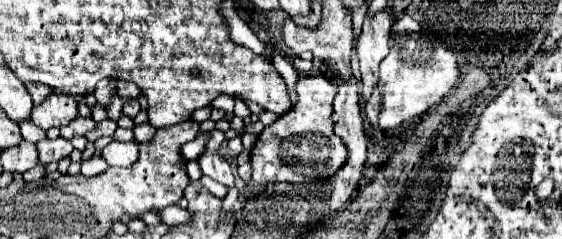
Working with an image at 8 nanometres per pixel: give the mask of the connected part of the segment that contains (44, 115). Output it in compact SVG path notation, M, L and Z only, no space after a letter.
M52 93L46 103L40 103L32 111L32 123L42 127L44 131L52 127L64 127L78 117L78 103L72 95Z

